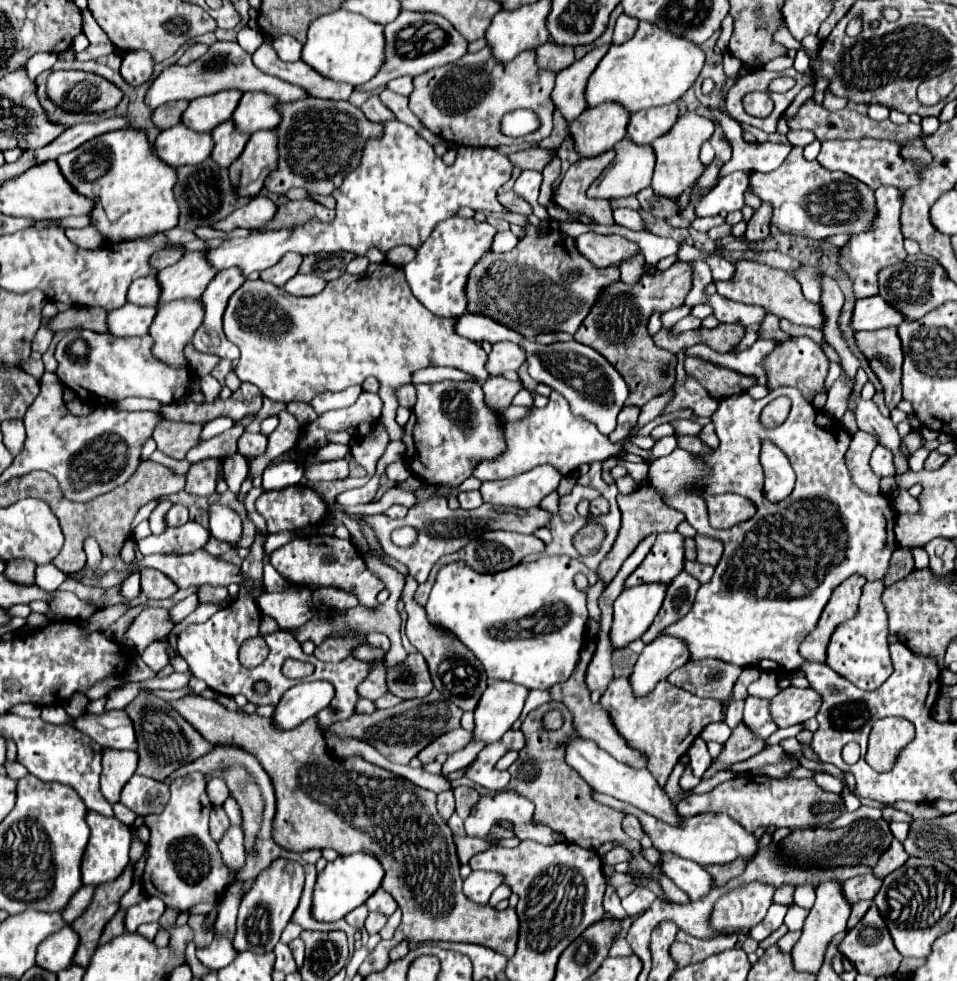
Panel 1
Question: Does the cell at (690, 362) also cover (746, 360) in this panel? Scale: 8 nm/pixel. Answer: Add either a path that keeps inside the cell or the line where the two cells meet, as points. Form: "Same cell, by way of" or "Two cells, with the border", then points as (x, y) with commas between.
Two cells, with the border (686, 356), (695, 356), (706, 360), (707, 363), (726, 367), (731, 371), (735, 371), (735, 373), (755, 378), (756, 384)

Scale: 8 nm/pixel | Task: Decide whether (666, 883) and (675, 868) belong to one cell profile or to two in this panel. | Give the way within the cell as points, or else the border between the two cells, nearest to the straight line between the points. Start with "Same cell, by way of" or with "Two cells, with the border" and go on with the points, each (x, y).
Two cells, with the border (664, 876), (669, 877), (679, 889), (683, 889), (692, 900)

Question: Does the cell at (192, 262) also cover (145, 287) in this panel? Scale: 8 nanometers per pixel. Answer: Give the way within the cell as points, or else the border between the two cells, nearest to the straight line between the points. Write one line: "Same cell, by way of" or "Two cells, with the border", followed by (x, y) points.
Two cells, with the border (156, 276), (160, 287), (160, 297), (158, 300), (158, 305)

